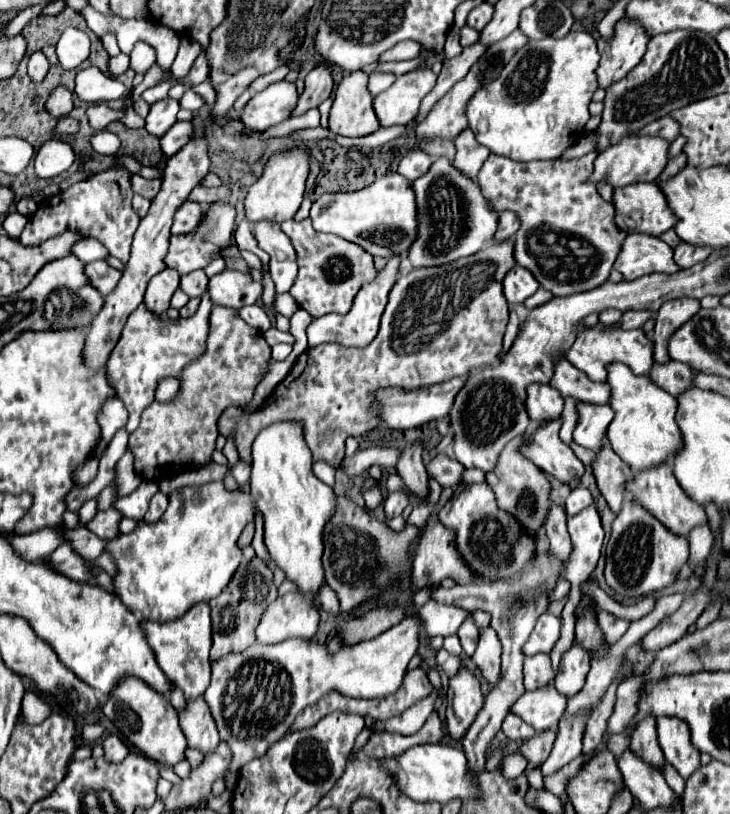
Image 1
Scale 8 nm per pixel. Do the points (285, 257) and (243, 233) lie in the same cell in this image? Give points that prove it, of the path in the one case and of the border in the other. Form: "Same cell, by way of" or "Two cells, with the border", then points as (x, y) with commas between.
Two cells, with the border (252, 223), (253, 234), (259, 248), (264, 250), (266, 255), (269, 255), (268, 265)

